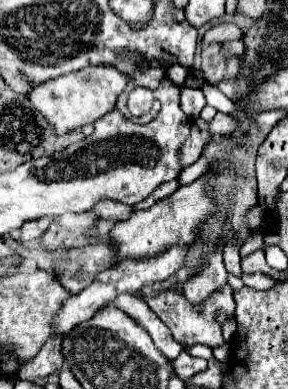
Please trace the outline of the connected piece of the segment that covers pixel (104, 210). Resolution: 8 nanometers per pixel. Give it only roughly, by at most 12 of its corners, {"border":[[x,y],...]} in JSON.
{"border":[[104,200],[94,212],[110,222],[122,222],[134,212],[124,202]]}

